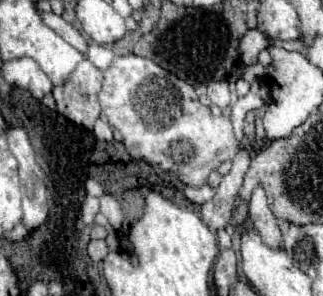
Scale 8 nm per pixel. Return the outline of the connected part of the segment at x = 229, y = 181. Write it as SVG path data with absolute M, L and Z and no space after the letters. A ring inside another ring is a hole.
M239 150L237 156L233 158L233 168L229 174L223 176L217 194L213 196L213 200L205 202L201 206L201 220L211 228L211 230L219 230L225 228L227 222L231 220L231 210L233 210L233 202L237 192L241 190L243 184L243 176L249 168L251 162L251 154L247 150Z

